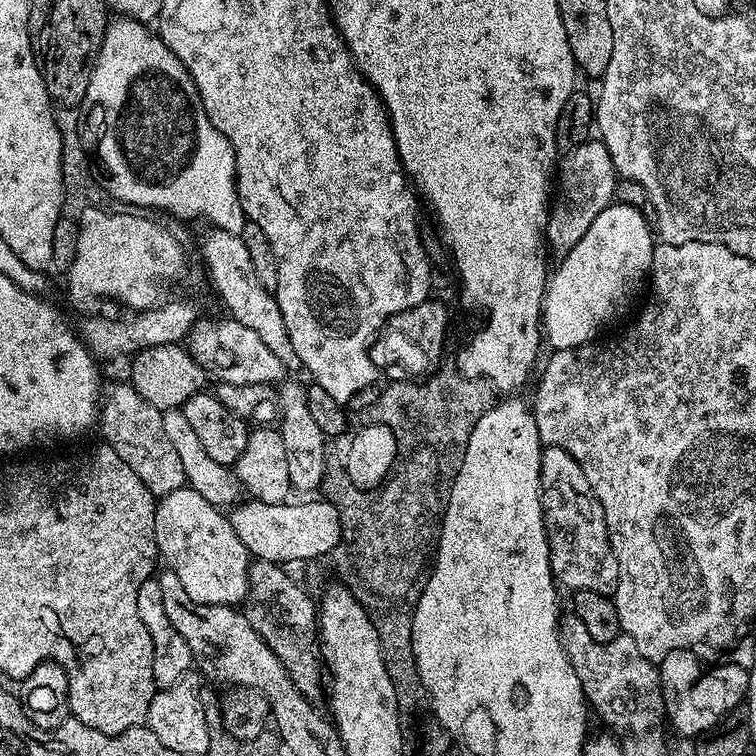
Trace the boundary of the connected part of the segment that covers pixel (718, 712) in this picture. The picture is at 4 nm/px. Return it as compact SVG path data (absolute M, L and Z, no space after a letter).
M676 648L659 661L658 667L667 719L684 736L696 738L702 732L709 732L727 712L741 707L748 695L748 669L741 664L705 666L699 656Z

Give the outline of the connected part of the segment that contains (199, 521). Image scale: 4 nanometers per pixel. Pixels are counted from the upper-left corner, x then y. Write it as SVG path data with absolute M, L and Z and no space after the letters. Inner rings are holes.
M187 486L174 490L170 494L159 497L154 514L154 538L159 559L166 563L167 571L178 574L178 582L182 582L186 594L199 604L226 604L240 606L248 598L248 569L250 555L241 538L235 534L229 517L221 509L216 508L198 490Z

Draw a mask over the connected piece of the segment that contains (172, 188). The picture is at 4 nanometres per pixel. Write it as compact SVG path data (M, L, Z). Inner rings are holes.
M116 18L109 23L107 30L104 32L104 41L98 54L100 64L96 69L96 76L93 76L92 86L89 88L88 100L84 106L81 124L88 147L94 150L96 146L97 161L101 165L107 186L117 196L123 196L126 200L136 200L136 204L149 204L157 212L164 208L172 208L172 212L178 214L181 222L188 222L188 220L198 219L199 216L205 216L208 219L207 223L211 227L221 228L227 232L241 233L246 217L240 205L238 190L236 189L236 155L234 150L226 137L210 122L210 118L204 109L202 98L198 94L198 86L194 82L194 78L190 78L186 66L160 41L159 35L153 29L151 32L148 28L151 27L139 20ZM100 127L102 127L102 134L100 140L97 139L96 142L95 128Z

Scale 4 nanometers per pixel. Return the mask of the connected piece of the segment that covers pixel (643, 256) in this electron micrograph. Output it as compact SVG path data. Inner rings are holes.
M613 202L602 210L602 214L591 223L590 230L583 235L582 242L570 254L566 254L551 273L542 309L542 332L547 343L549 340L553 349L577 348L593 343L599 337L596 336L599 332L606 331L635 302L640 287L643 284L645 287L652 270L653 247L654 232L649 217L647 220L634 205Z

